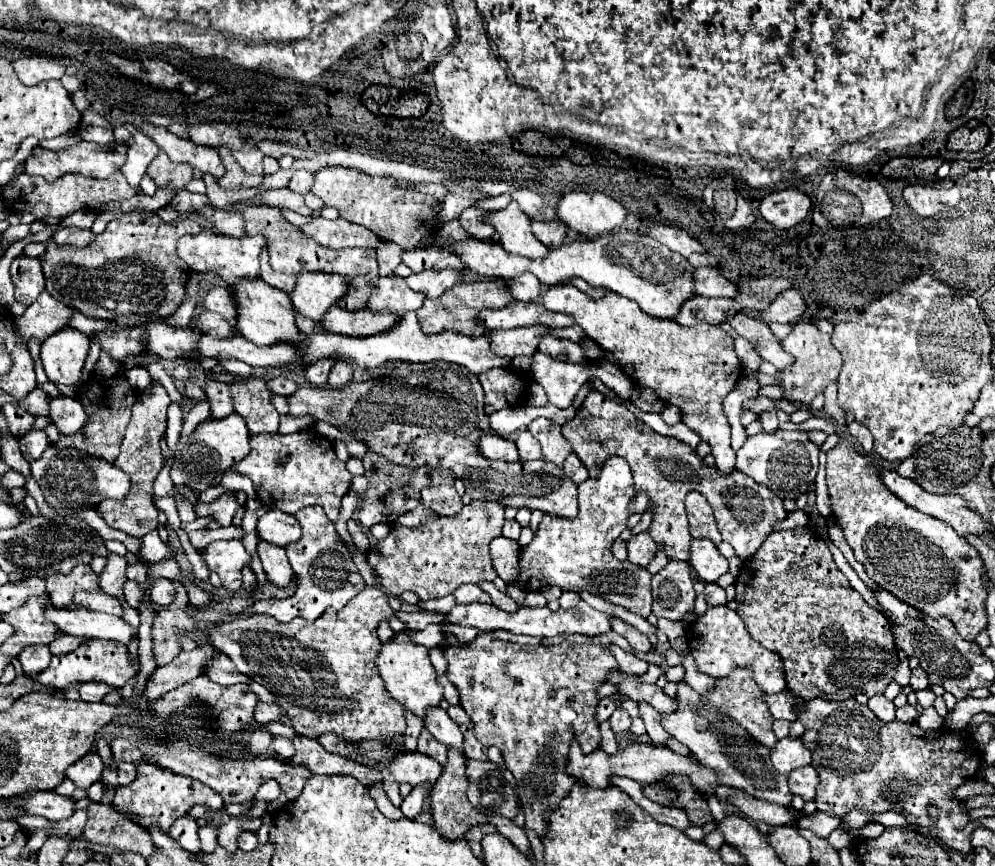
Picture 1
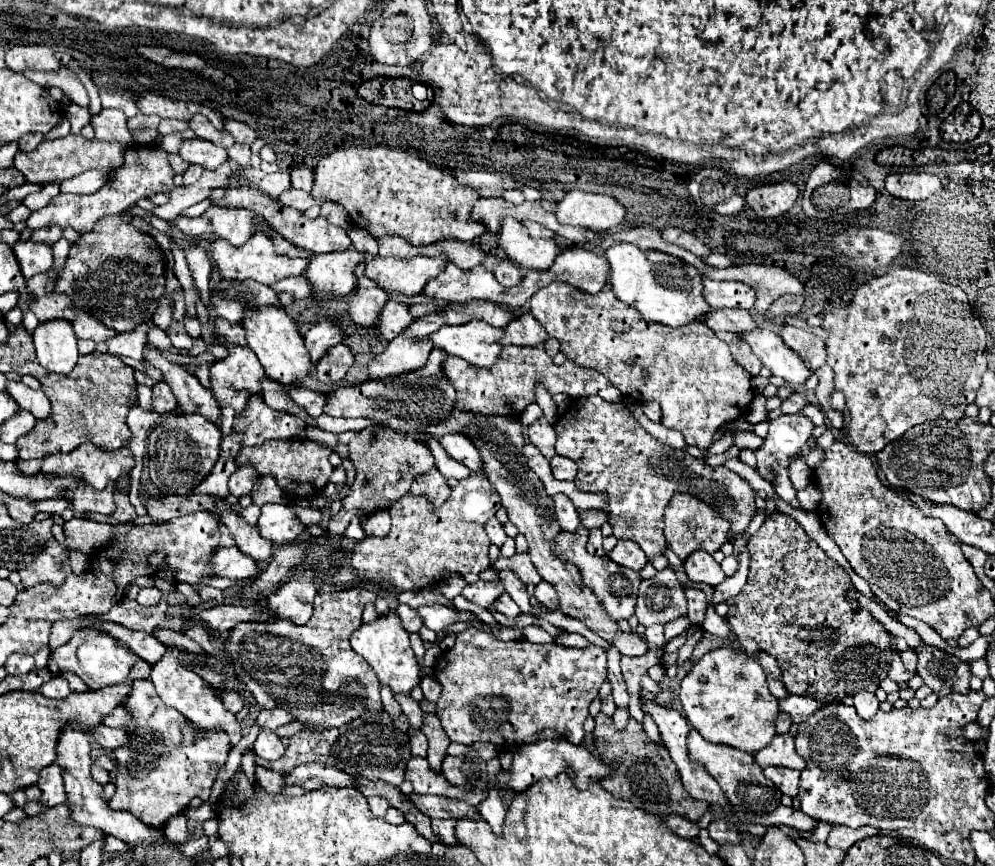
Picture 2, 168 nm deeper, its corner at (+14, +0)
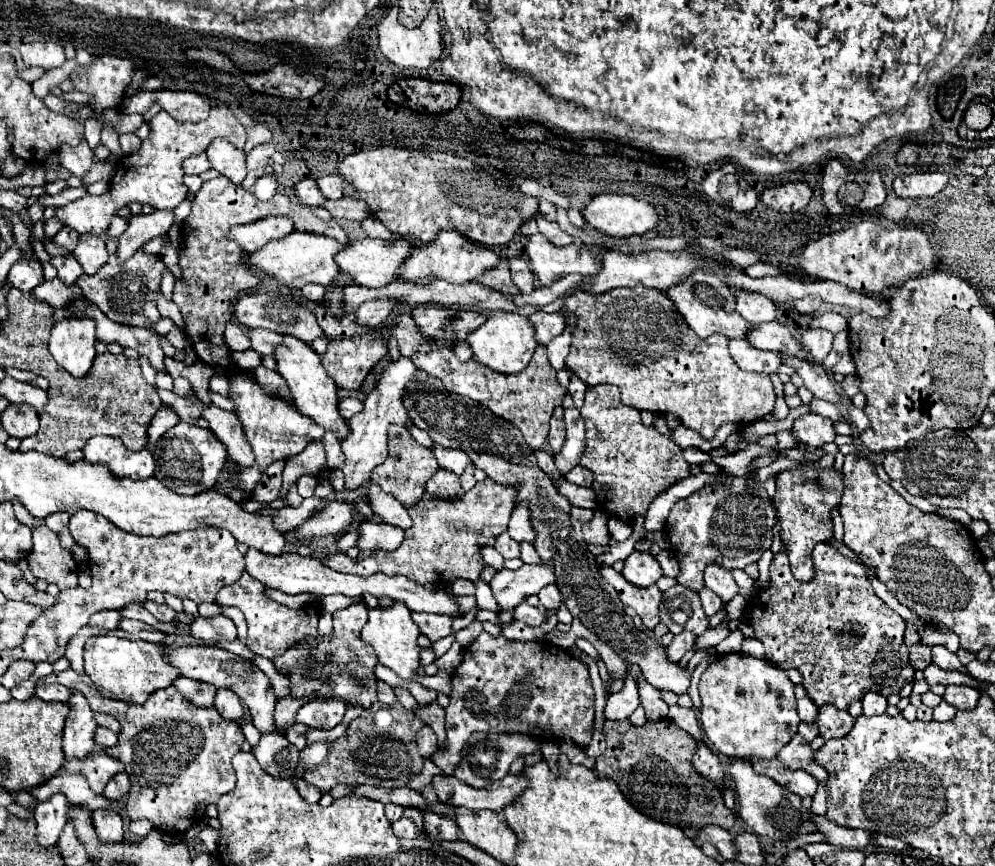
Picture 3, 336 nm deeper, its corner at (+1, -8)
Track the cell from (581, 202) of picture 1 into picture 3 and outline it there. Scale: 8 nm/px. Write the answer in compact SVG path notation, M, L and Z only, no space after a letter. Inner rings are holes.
M599 194L583 210L589 226L613 236L627 238L633 234L645 234L659 224L655 208L631 194Z

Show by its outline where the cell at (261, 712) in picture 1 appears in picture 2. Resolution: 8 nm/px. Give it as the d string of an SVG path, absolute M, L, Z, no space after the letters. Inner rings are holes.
M224 692L222 702L224 702L226 710L230 710L232 714L236 714L236 712L240 712L244 708L244 698L238 692Z

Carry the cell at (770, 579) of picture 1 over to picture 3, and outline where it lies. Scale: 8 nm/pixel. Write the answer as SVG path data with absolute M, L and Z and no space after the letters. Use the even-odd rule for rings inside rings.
M819 544L815 546L813 562L815 580L799 582L789 570L787 552L781 550L771 562L769 588L757 590L749 598L745 616L757 640L763 642L765 656L777 666L797 668L803 674L803 688L817 706L831 704L835 708L849 708L849 704L861 700L865 692L877 692L881 696L897 694L895 690L903 688L903 666L909 662L909 652L903 642L905 620L875 596L869 574L857 560L843 556L831 544Z

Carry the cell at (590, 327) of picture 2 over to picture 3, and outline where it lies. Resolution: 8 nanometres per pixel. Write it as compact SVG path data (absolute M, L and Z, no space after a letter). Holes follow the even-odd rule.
M635 286L635 288L615 288L607 294L591 294L591 292L575 292L573 296L567 298L565 306L563 306L563 314L567 316L569 312L575 312L577 314L577 326L575 326L575 332L571 336L571 352L569 356L565 358L565 368L569 372L573 372L575 376L579 376L585 384L589 386L595 386L595 384L603 384L603 382L609 382L609 384L615 384L619 390L621 390L621 400L631 406L631 408L637 408L637 410L649 410L649 412L659 412L659 414L665 414L665 412L673 412L675 416L679 416L679 420L683 422L683 426L699 432L703 438L711 440L717 432L717 428L725 422L735 422L735 424L749 424L749 422L755 422L755 420L761 420L765 418L767 414L773 412L773 406L775 406L775 390L773 390L773 384L769 380L767 374L761 374L761 372L743 372L735 362L733 358L729 356L729 350L727 350L727 338L721 336L721 334L713 334L711 338L699 338L689 326L687 322L683 322L683 316L679 314L679 310L675 310L673 302L667 298L667 294L663 290L657 290L657 288L647 288L647 286Z

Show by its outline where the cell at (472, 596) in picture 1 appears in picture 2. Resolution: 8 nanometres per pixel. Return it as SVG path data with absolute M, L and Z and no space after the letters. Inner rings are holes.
M478 580L476 584L466 584L462 590L462 596L482 608L488 608L500 594L504 592L502 584L492 584L492 582L482 582Z

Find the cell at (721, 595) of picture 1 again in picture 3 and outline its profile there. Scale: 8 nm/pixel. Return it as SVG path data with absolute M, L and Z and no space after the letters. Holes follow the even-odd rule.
M703 588L701 592L699 592L699 596L701 596L701 602L703 602L703 610L705 610L705 614L707 616L713 616L721 606L723 606L723 602L721 602L721 598L715 594L715 592L711 592L711 590L707 590L707 588Z

